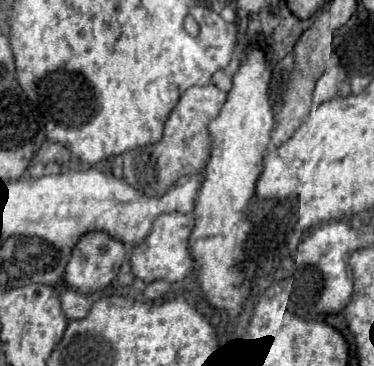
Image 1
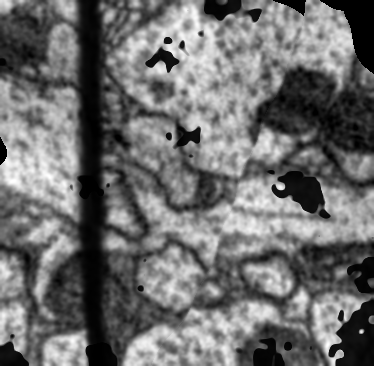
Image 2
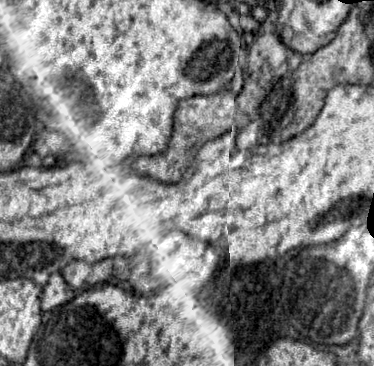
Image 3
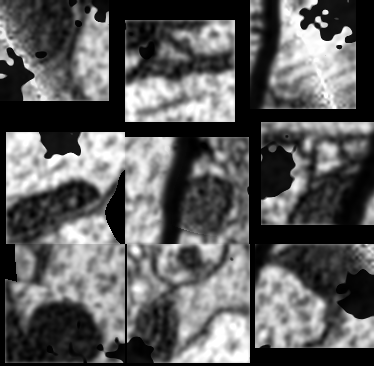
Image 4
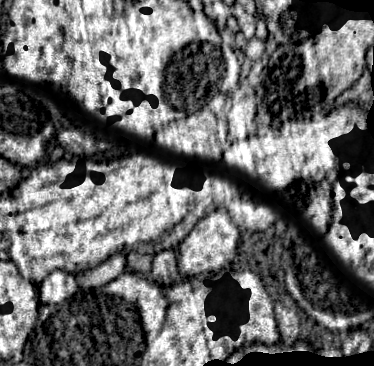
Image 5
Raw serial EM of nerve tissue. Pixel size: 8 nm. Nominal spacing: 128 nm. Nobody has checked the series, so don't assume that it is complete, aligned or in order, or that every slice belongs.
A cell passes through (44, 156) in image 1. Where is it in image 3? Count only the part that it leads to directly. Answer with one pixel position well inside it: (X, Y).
(46, 142)

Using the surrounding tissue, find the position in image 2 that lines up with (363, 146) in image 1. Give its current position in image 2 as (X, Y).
(38, 139)

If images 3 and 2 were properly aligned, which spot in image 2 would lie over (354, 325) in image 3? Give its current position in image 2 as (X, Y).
(31, 317)

